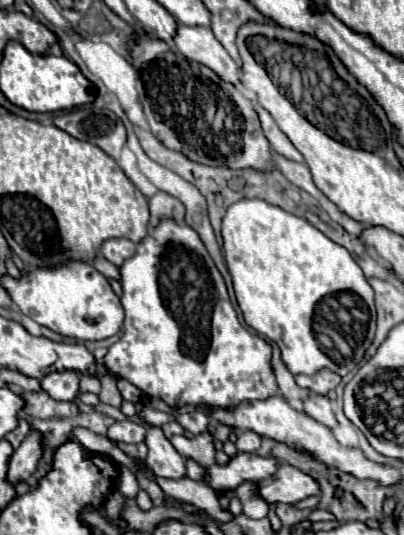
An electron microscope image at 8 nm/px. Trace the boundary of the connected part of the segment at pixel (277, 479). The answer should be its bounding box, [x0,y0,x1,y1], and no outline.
[260,465,320,503]

